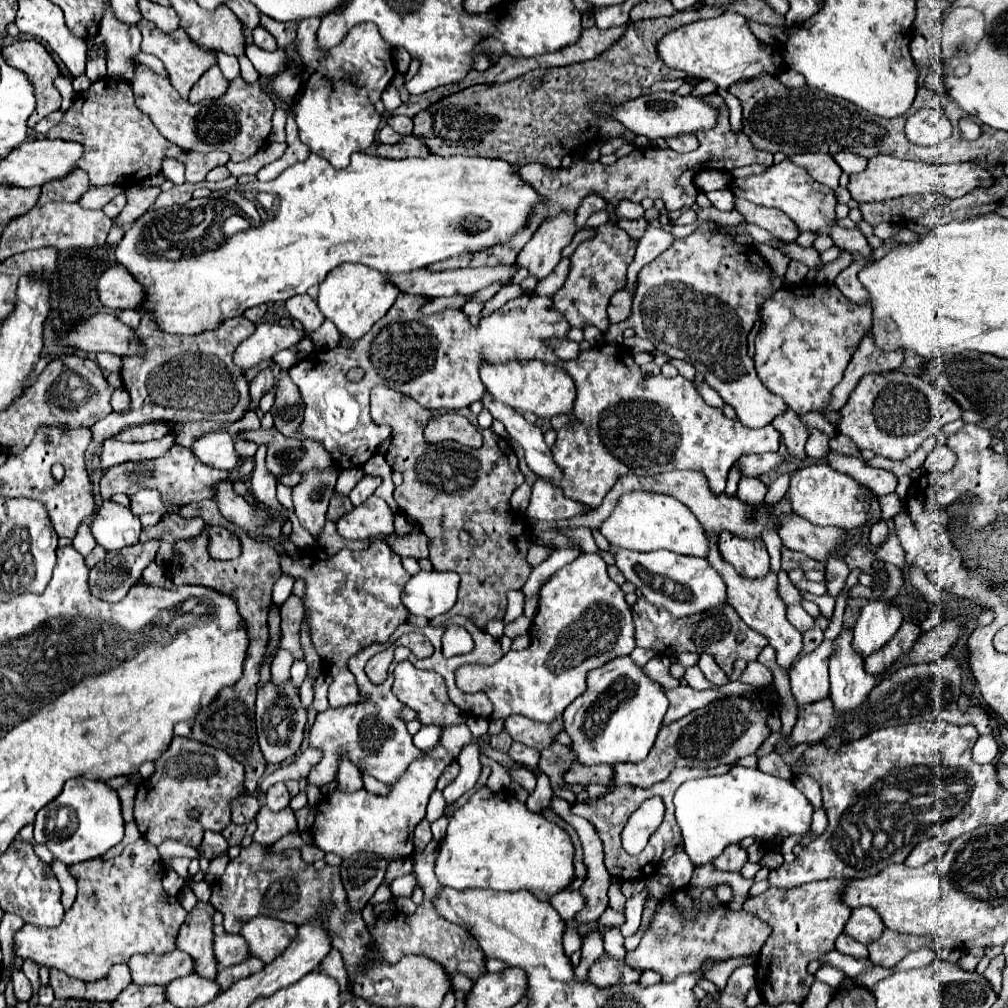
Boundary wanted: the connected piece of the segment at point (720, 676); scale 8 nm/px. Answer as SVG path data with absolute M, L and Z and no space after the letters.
M702 655L698 667L702 669L702 673L706 675L706 679L708 679L710 683L714 683L714 685L718 685L718 687L730 683L730 677L712 661L712 655Z

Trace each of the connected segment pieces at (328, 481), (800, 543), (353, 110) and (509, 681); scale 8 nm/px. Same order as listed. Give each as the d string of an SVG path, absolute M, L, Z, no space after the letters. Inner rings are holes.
M330 467L324 471L310 469L302 473L302 481L292 487L292 501L296 515L304 529L308 529L314 537L324 527L328 501L334 493L338 473Z
M784 513L780 517L778 535L784 547L806 553L818 561L826 561L828 553L832 553L836 545L846 545L850 541L844 529L812 525L810 521L804 521L792 513Z
M302 19L298 25L298 49L304 61L302 73L302 93L298 99L296 123L298 135L312 153L330 161L336 169L344 169L350 163L350 155L356 151L366 151L374 139L380 125L380 115L374 109L374 101L380 99L382 91L388 87L396 73L392 45L386 43L376 25L358 23L354 25L346 39L326 53L316 45L316 29L320 19ZM320 65L326 77L320 79Z
M598 553L582 555L572 563L564 565L558 573L552 575L552 581L542 587L540 607L530 629L532 643L524 651L508 651L494 665L462 665L456 671L456 685L464 693L484 691L494 705L492 719L506 719L508 715L524 715L534 721L554 721L564 709L586 689L586 673L608 663L612 657L630 655L636 647L634 643L634 623L630 607L624 599L622 589L608 577L606 563Z

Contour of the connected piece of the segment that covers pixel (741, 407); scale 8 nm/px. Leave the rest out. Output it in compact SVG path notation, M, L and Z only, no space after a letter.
M702 223L688 237L674 239L664 253L640 269L630 317L636 327L632 329L638 337L652 341L658 351L694 365L696 371L704 375L708 385L734 407L740 423L744 427L758 429L772 423L774 417L788 409L782 397L776 397L762 385L756 375L754 361L746 353L746 337L758 317L758 307L780 287L782 281L772 273L768 263L752 245L740 245L734 241L734 235L718 231L714 223Z

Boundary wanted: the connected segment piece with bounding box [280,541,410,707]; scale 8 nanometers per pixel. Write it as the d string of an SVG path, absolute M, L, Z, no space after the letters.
M374 541L368 549L364 551L340 551L332 557L328 557L320 547L312 547L306 551L300 551L300 559L292 561L286 553L280 557L282 573L292 575L294 579L302 577L306 581L306 599L304 607L310 613L310 637L312 645L318 651L318 655L330 665L332 673L332 685L328 691L328 701L330 707L346 707L346 705L356 705L362 701L360 689L356 685L354 675L348 671L346 661L358 653L364 645L370 643L384 643L388 637L394 633L394 629L406 621L408 611L404 609L400 601L400 593L404 589L404 581L408 581L410 573L400 563L400 557L384 543L384 541Z

